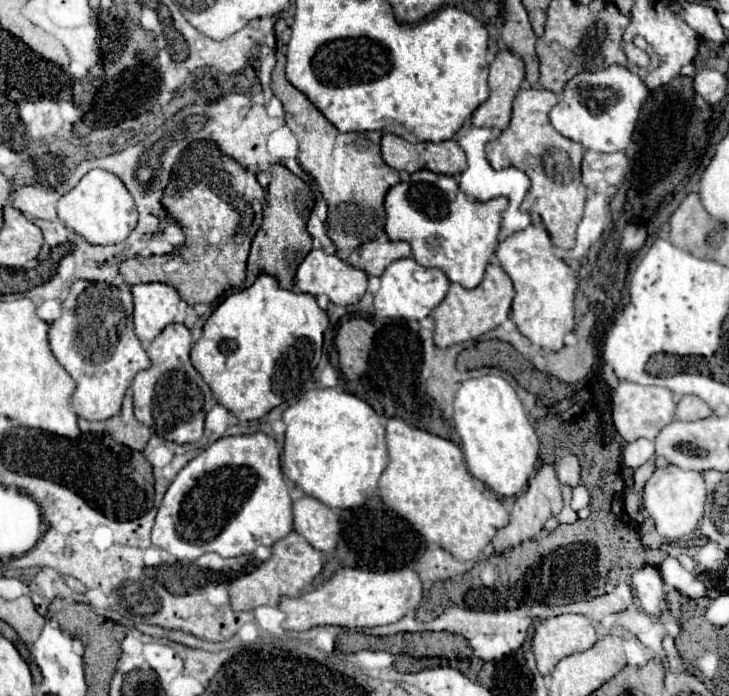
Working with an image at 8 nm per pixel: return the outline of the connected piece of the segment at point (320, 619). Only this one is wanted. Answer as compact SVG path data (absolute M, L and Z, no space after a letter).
M408 566L395 570L361 570L341 568L325 584L313 588L299 598L281 598L279 608L285 612L285 630L309 630L313 626L343 626L343 628L373 628L393 624L407 612L417 610L423 598L419 574Z

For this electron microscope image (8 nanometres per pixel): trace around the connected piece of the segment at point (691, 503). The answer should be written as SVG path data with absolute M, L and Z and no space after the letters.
M663 466L653 472L643 490L643 506L649 516L655 520L655 528L665 538L681 538L691 534L699 520L703 518L705 508L705 482L703 474L695 470L683 470L677 466Z

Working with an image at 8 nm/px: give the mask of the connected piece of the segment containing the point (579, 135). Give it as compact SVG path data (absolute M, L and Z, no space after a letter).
M613 64L607 70L577 74L573 80L569 80L549 118L559 134L583 144L589 150L607 154L625 152L627 144L631 142L641 104L647 96L649 90L635 72Z

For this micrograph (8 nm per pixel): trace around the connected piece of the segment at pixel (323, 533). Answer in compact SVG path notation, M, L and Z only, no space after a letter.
M303 496L293 502L293 524L315 550L331 554L339 540L337 514L313 496Z

